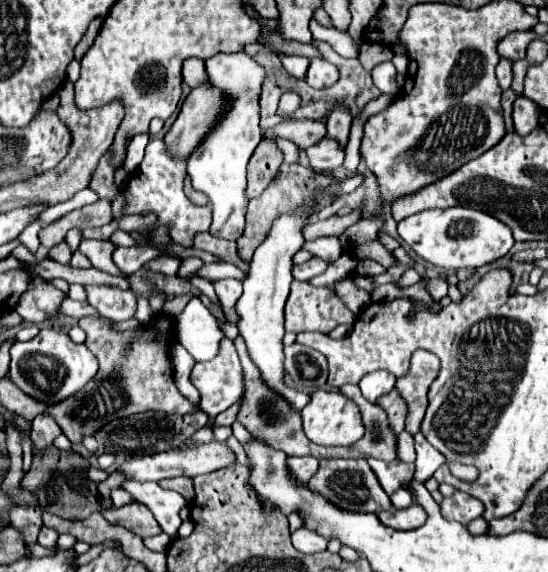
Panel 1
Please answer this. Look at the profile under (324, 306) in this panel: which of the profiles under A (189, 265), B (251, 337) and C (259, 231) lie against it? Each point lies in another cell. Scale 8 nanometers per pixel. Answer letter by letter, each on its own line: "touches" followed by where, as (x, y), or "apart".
A: apart
B: touches (285, 304)
C: apart

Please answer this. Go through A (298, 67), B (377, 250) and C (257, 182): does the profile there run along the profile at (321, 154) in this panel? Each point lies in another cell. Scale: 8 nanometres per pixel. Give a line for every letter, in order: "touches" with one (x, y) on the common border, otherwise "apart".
A: apart
B: apart
C: apart

